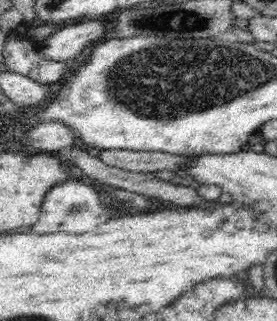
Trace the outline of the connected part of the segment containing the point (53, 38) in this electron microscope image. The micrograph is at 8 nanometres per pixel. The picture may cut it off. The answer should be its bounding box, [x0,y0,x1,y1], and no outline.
[39,19,104,62]

